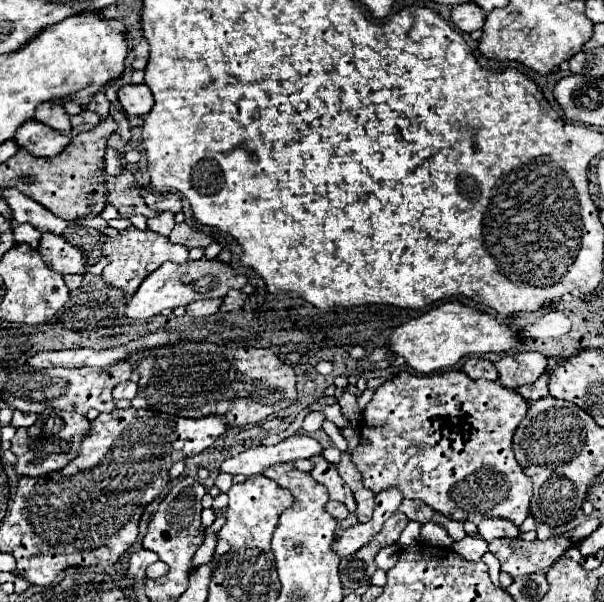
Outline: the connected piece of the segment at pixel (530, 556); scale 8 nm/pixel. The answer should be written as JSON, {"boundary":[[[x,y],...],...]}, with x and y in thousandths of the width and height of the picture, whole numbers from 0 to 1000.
{"boundary":[[[916,889],[906,899],[869,899],[863,892],[853,892],[816,895],[810,902],[810,915],[829,935],[829,949],[843,952],[846,958],[902,949],[942,909],[949,909],[949,895],[942,889]]]}

